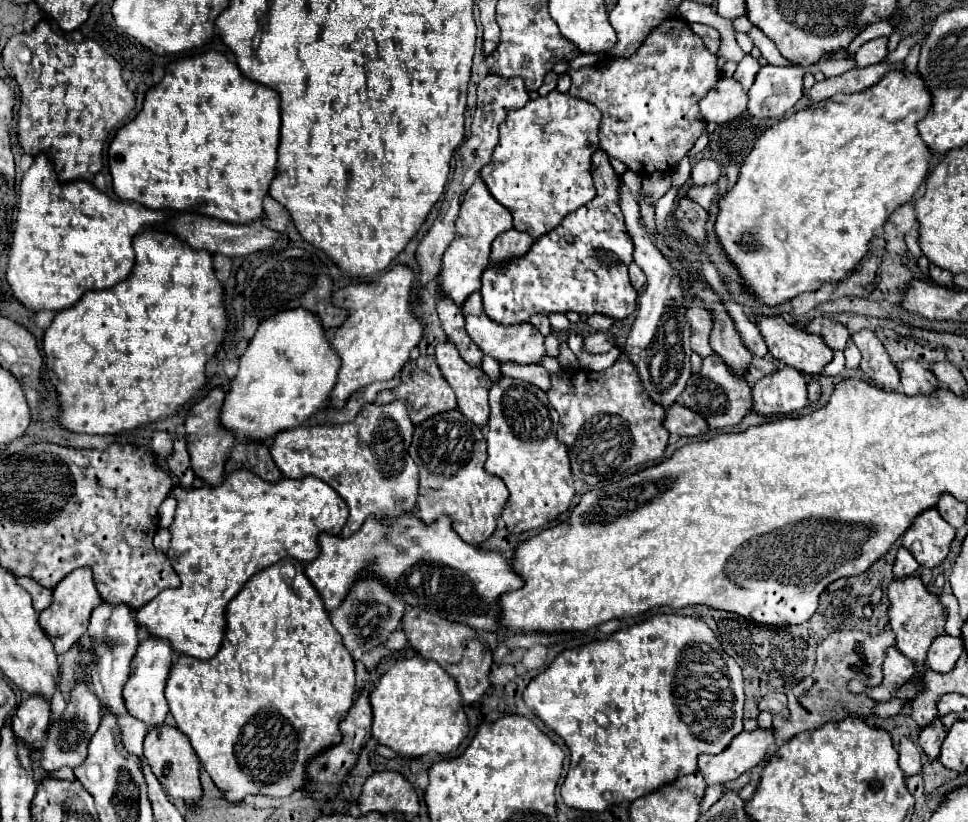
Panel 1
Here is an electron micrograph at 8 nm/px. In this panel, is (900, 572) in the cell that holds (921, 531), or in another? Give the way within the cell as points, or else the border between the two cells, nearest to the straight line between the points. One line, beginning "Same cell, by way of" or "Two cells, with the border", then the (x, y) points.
Two cells, with the border (902, 547), (905, 547), (907, 550), (909, 550), (909, 552), (912, 552), (912, 555), (915, 557), (915, 560), (917, 560), (920, 566)

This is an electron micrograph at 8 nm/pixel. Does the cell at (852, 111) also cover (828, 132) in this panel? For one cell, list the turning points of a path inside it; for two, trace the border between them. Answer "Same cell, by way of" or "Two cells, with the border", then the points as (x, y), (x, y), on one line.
Same cell, by way of (837, 121)

